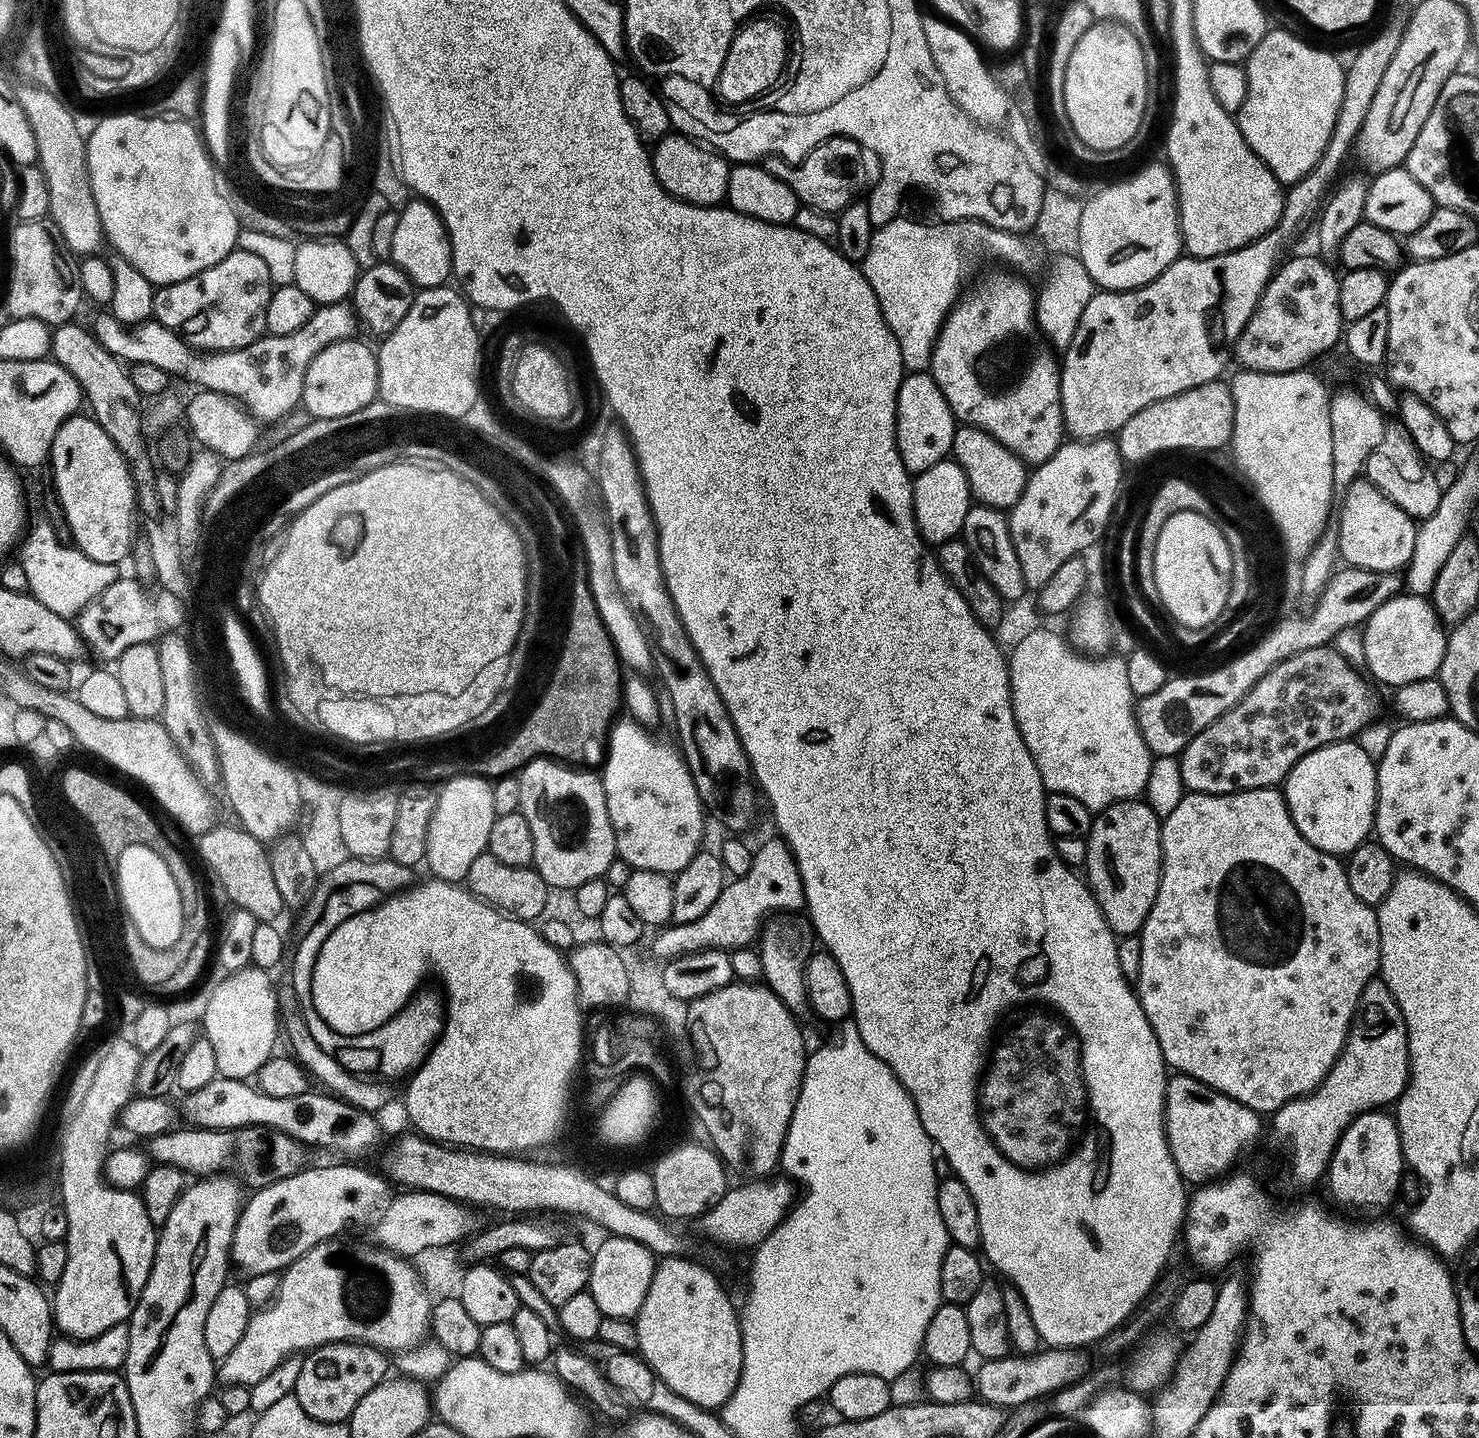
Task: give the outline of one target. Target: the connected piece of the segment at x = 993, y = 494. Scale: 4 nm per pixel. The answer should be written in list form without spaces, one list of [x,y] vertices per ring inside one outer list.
[[[969,424],[957,427],[950,453],[951,459],[962,466],[966,474],[966,482],[970,482],[973,501],[991,508],[1010,510],[1022,498],[1022,490],[1030,475],[1029,465],[1020,459],[1018,454],[1006,450],[998,438],[994,438],[986,430],[978,430]]]

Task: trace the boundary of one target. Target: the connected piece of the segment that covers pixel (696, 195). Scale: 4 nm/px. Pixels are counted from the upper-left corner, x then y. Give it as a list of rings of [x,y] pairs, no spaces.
[[[669,134],[655,144],[650,155],[658,182],[674,199],[703,208],[714,208],[725,203],[730,164],[719,152],[688,136]]]

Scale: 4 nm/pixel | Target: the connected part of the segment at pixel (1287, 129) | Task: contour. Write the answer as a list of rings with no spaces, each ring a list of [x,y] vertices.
[[[1265,31],[1258,46],[1248,55],[1246,61],[1248,89],[1244,104],[1238,113],[1238,123],[1250,150],[1262,158],[1262,162],[1278,178],[1281,185],[1287,186],[1298,182],[1322,158],[1322,150],[1326,150],[1326,142],[1330,142],[1330,134],[1334,130],[1334,122],[1338,118],[1338,106],[1342,106],[1342,90],[1344,89],[1343,63],[1339,64],[1328,52],[1299,40],[1292,32]]]

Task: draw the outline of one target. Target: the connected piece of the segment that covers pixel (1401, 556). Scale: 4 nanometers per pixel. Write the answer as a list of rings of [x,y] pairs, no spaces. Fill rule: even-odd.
[[[1367,478],[1355,480],[1342,493],[1338,504],[1340,528],[1335,529],[1338,556],[1345,565],[1368,571],[1400,572],[1407,568],[1414,554],[1417,521],[1395,505]]]

